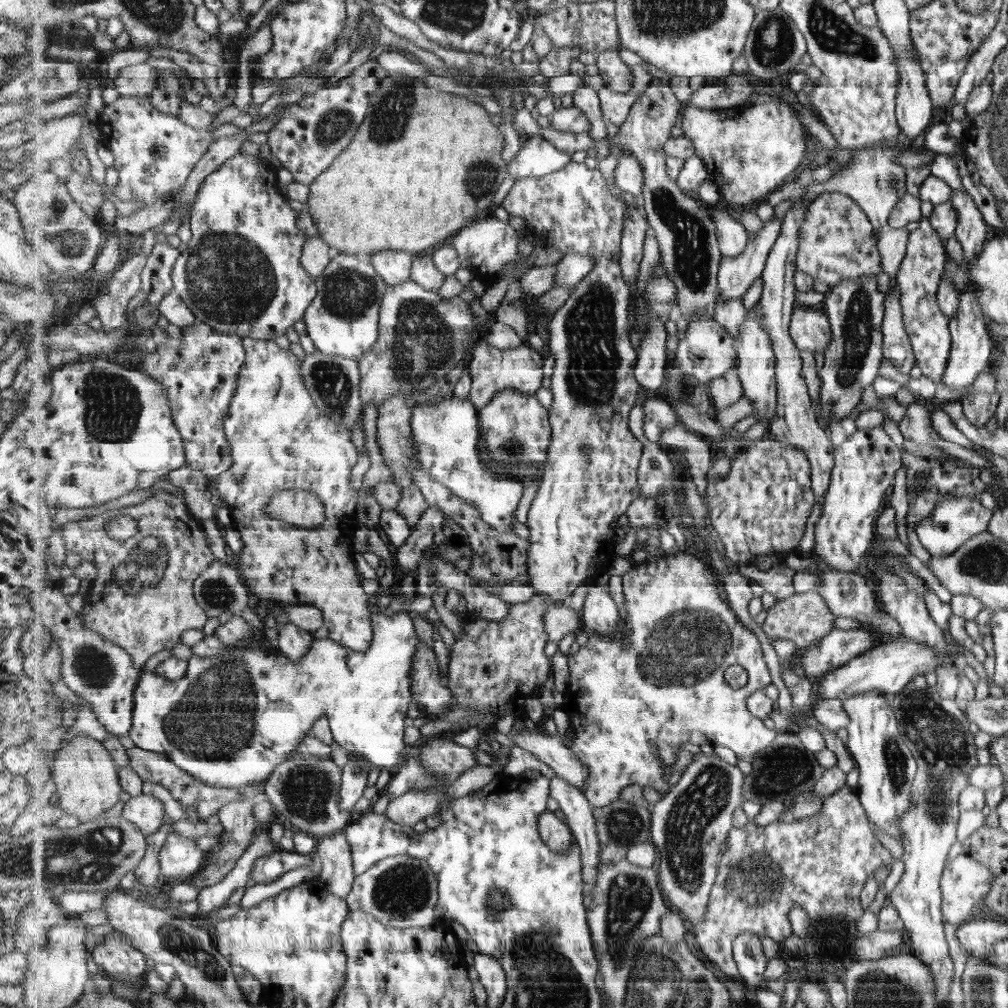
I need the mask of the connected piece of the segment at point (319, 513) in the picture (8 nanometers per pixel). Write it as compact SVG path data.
M281 490L273 496L265 511L277 519L289 521L306 529L312 529L325 522L325 506L315 492Z

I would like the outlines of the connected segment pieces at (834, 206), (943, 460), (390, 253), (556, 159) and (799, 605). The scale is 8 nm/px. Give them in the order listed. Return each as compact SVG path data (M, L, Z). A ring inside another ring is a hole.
M824 192L810 204L801 226L796 269L831 286L862 277L877 277L880 256L875 231L868 214L851 196Z
M927 446L923 450L923 454L911 454L911 452L900 453L900 462L905 465L905 490L907 497L908 509L904 517L906 528L915 528L915 524L919 520L924 520L931 514L935 508L935 502L939 496L943 494L951 494L951 496L967 496L973 500L979 500L979 494L985 490L985 484L979 480L979 469L967 466L967 462L959 457L954 457L949 453L945 453L936 448ZM919 480L922 481L918 482ZM919 489L919 493L911 492Z
M384 250L369 260L376 272L387 285L400 285L411 280L411 272L416 256L402 250Z
M535 134L521 141L518 154L509 161L509 174L512 173L516 180L531 176L542 177L565 168L567 164L571 163L571 160L573 160L572 152L563 151L557 148L553 142Z
M817 591L795 593L786 599L777 599L767 610L762 627L766 634L773 639L791 640L800 650L819 644L835 628L835 614L825 597Z

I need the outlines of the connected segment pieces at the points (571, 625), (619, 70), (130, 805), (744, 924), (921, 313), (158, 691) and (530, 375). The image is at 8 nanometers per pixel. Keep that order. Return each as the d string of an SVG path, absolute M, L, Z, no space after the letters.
M551 606L545 614L545 629L549 640L559 643L573 632L581 632L581 616L568 606Z
M617 48L603 50L597 54L597 67L604 80L604 86L627 94L633 90L635 72L633 66L627 66Z
M141 794L125 802L122 816L145 836L155 834L164 824L165 808L163 802L155 796Z
M845 785L824 800L824 810L815 819L793 821L791 824L773 822L765 827L747 824L743 828L733 828L727 838L727 848L720 859L720 870L713 885L709 911L705 913L703 921L693 924L692 932L702 954L713 965L725 974L740 976L734 957L734 942L739 935L757 932L765 936L767 932L770 938L783 942L793 935L789 912L797 906L807 912L810 922L818 920L822 924L830 924L831 921L833 923L833 918L840 916L835 923L844 920L846 923L856 924L865 912L859 896L867 878L877 869L889 866L892 862L889 850L881 845L869 826L858 792L855 788Z
M920 216L919 226L908 234L905 257L897 270L896 282L899 290L899 306L901 306L902 328L912 349L914 362L921 374L930 378L934 383L943 385L941 376L944 376L945 364L948 364L949 350L951 348L951 334L948 332L948 317L941 312L936 303L936 290L940 284L942 272L947 264L947 255L941 247L940 236L928 224L928 220Z
M375 613L373 618L374 624L374 640L371 644L371 648L367 652L355 652L351 648L339 642L335 642L331 637L317 639L313 638L313 644L311 644L311 650L299 660L299 662L293 662L289 660L279 647L273 647L269 650L265 647L264 641L268 638L261 638L257 636L251 644L247 646L241 646L239 648L227 648L225 652L221 652L219 656L198 657L193 654L188 661L188 672L185 678L177 681L169 681L161 676L158 676L153 672L143 670L142 682L136 691L136 704L134 720L132 723L132 729L130 730L130 739L133 741L136 747L145 751L160 753L167 759L171 759L177 766L180 766L183 770L186 770L189 774L201 778L207 784L215 784L215 786L231 787L232 789L240 789L246 787L251 782L266 782L271 777L271 773L275 769L281 766L281 763L291 758L293 754L298 751L298 747L301 745L305 736L312 733L312 728L319 718L323 716L327 717L330 721L330 727L334 735L334 741L343 748L346 749L350 756L358 759L367 760L373 763L378 768L386 768L394 773L401 763L405 761L408 751L408 745L405 744L405 725L408 724L407 710L413 702L411 693L411 682L409 679L410 671L413 666L413 659L415 659L415 653L417 653L417 647L419 647L419 637L415 632L415 626L413 626L413 620L411 615L407 613L396 613L393 615L385 615Z
M529 343L519 347L505 349L503 358L473 358L469 360L467 368L471 371L472 389L469 399L478 409L483 408L497 392L513 387L521 392L536 393L543 386L543 356L531 348Z

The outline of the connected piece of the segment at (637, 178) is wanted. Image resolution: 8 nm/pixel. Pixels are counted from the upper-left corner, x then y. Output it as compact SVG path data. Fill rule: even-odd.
M623 154L615 168L615 183L621 191L641 199L644 193L645 176L640 160L631 154Z

